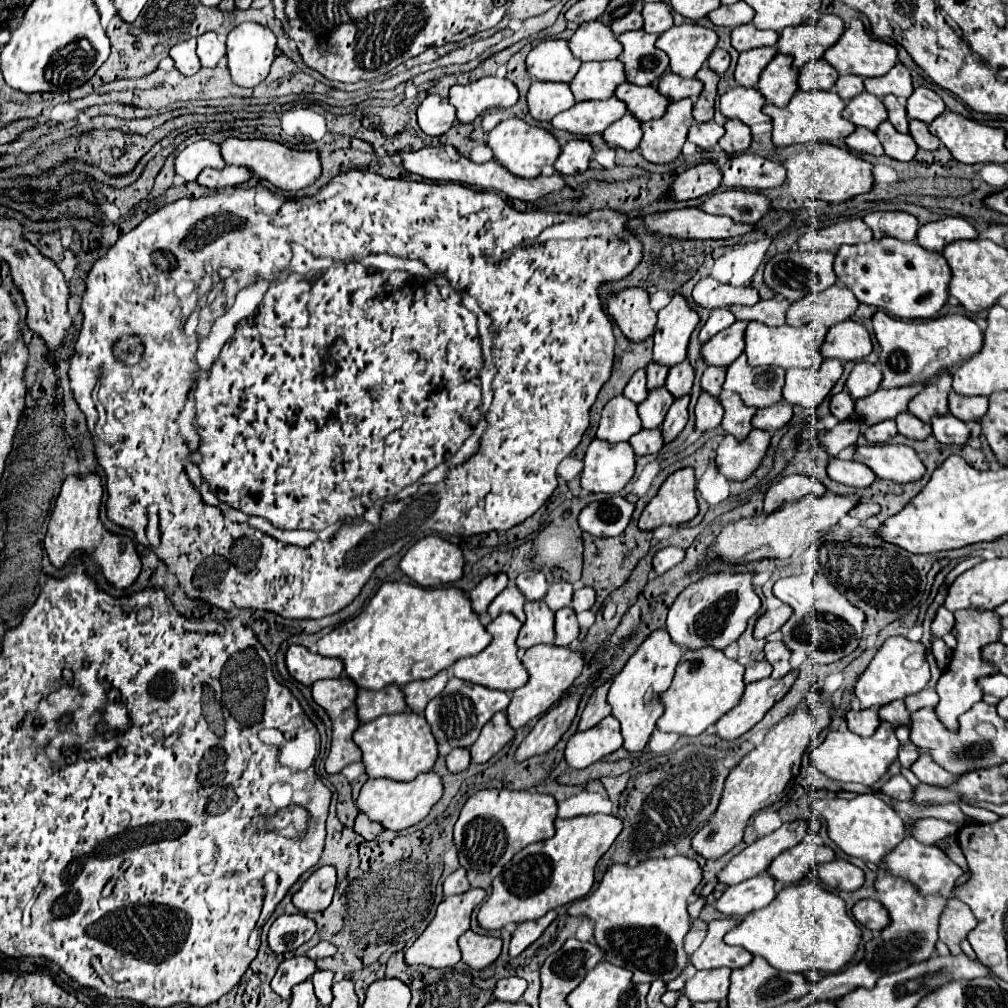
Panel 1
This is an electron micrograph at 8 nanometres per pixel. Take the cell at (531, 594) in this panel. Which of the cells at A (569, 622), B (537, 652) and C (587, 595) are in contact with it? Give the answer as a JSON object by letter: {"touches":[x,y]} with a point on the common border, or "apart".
{"A":"apart","B":"apart","C":"apart"}

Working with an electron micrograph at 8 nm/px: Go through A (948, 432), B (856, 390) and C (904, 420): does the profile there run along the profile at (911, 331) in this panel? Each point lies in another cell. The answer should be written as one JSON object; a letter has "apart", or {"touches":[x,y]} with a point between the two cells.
{"A":"apart","B":{"touches":[881,374]},"C":"apart"}

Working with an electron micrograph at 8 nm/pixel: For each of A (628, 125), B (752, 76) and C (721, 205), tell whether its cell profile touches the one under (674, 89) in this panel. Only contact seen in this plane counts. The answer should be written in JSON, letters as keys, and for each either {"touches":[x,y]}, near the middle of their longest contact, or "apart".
{"A":"apart","B":"apart","C":"apart"}

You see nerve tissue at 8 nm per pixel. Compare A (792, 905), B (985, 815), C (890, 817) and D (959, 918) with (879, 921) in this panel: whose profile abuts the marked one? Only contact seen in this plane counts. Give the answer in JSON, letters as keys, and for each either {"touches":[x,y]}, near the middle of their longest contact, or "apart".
{"A":{"touches":[854,918]},"B":"apart","C":"apart","D":"apart"}

